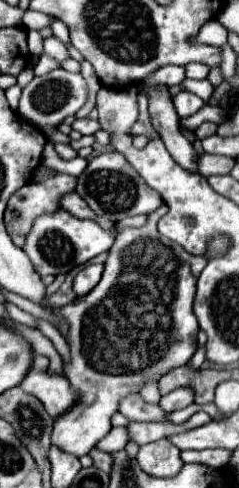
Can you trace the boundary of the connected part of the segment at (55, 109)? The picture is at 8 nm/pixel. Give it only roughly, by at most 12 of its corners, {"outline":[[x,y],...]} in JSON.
{"outline":[[56,68],[22,90],[18,114],[60,124],[88,100],[82,74]]}

